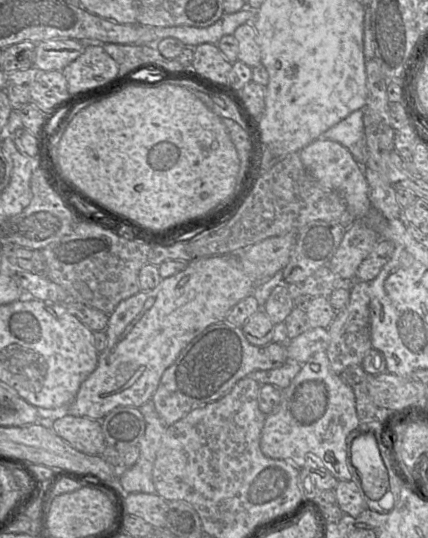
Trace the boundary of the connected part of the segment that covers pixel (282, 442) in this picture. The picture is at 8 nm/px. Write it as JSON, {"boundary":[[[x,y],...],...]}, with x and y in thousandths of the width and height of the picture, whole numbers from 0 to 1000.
{"boundary":[[[745,652],[706,678],[678,716],[657,725],[650,757],[619,777],[607,812],[607,835],[621,849],[678,857],[696,870],[708,870],[720,861],[745,859],[790,892],[820,892],[815,823],[820,809],[836,797],[841,786],[825,723],[799,706],[794,697],[773,688],[762,652]]]}

